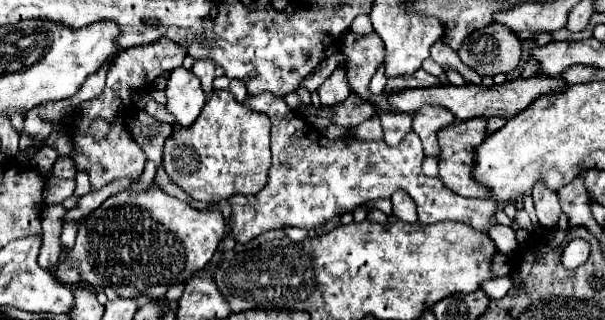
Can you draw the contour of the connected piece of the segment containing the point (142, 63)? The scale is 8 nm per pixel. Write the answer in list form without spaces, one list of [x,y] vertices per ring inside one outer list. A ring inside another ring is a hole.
[[[159,39],[157,43],[147,43],[145,47],[125,49],[115,57],[107,73],[107,85],[103,93],[91,101],[85,101],[77,109],[77,119],[71,125],[71,139],[75,145],[75,153],[71,157],[81,171],[89,173],[91,191],[99,191],[101,187],[123,177],[127,179],[141,177],[147,157],[125,129],[125,121],[135,107],[131,93],[145,91],[165,71],[181,67],[183,59],[185,51],[181,51],[177,43],[169,43],[169,39]]]

